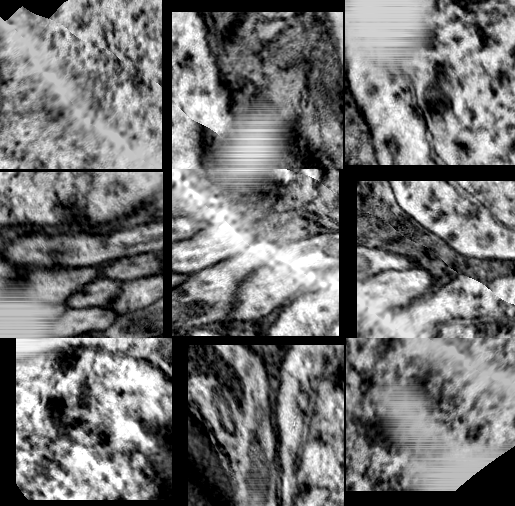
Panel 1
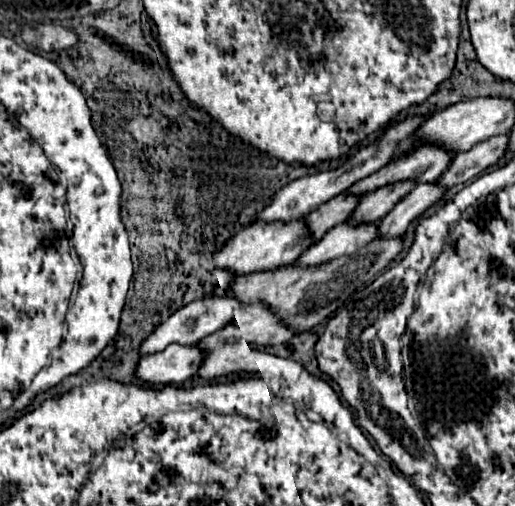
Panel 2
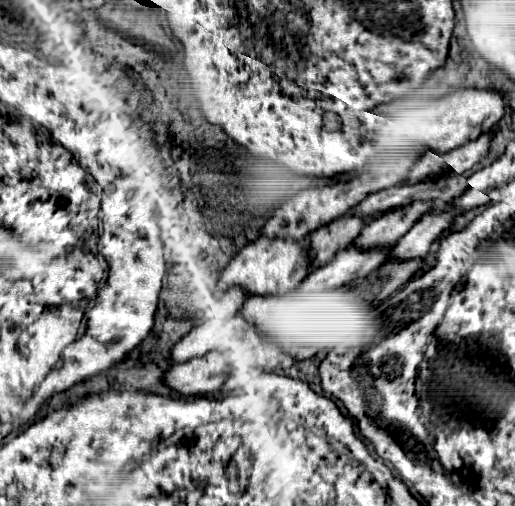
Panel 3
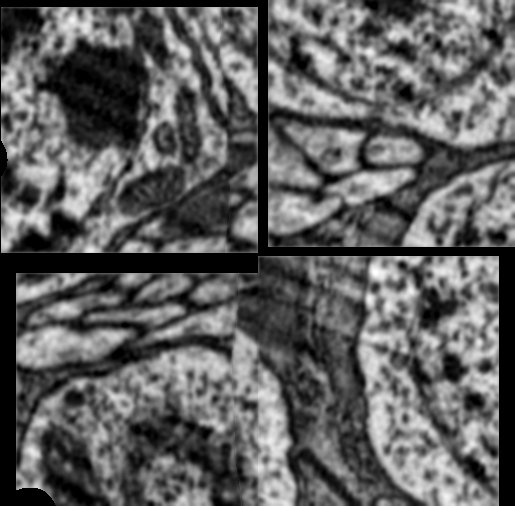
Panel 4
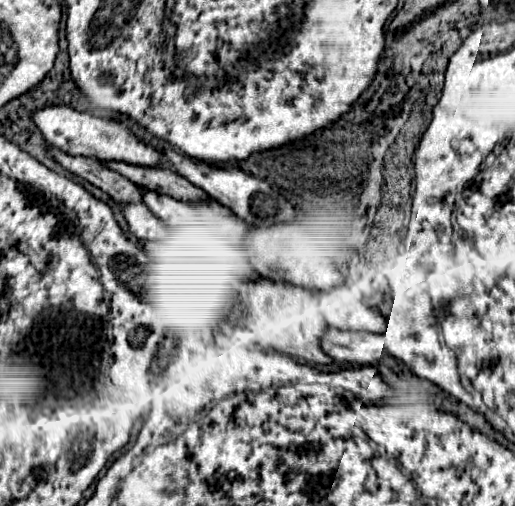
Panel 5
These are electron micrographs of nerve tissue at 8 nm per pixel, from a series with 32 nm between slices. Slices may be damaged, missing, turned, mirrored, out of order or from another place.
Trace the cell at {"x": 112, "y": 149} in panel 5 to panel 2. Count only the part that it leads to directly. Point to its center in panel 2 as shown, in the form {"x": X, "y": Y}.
{"x": 458, "y": 128}

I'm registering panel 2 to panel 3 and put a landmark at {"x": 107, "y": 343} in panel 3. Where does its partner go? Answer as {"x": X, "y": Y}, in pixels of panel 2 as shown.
{"x": 85, "y": 343}

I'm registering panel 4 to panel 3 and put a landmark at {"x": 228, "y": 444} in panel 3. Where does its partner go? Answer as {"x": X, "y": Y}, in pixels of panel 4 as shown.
{"x": 367, "y": 78}

